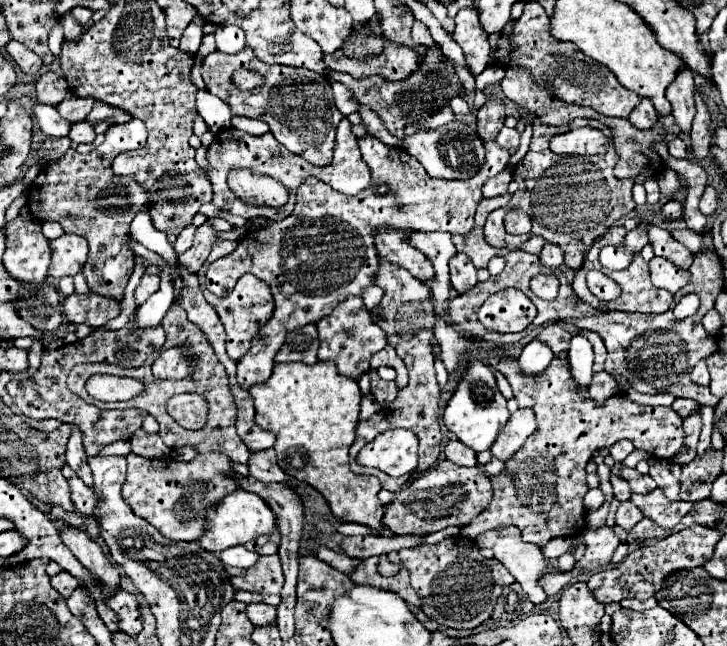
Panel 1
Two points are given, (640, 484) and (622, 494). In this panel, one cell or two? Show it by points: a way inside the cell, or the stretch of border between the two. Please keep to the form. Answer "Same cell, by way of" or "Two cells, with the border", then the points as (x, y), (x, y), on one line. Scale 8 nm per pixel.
Two cells, with the border (618, 473), (625, 480), (627, 480), (627, 482), (630, 484), (631, 490), (634, 493)

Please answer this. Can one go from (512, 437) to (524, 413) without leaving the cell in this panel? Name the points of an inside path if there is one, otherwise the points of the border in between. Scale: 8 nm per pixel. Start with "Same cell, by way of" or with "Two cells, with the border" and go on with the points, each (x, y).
Same cell, by way of (516, 425)

